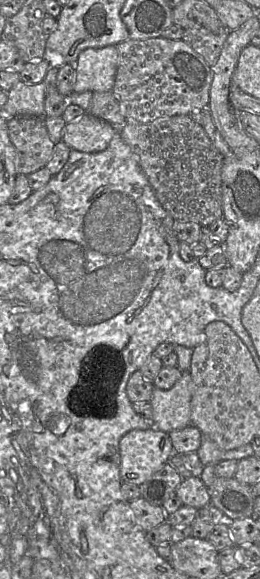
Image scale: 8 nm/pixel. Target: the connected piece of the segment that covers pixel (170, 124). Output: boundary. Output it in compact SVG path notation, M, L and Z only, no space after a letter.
M175 115L146 124L126 121L119 132L123 141L135 154L159 203L175 221L190 221L208 227L223 217L221 173L224 157L214 146L202 125L196 123L189 115Z

